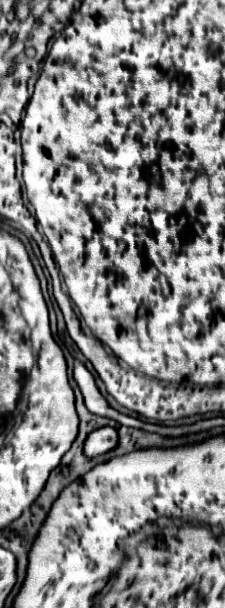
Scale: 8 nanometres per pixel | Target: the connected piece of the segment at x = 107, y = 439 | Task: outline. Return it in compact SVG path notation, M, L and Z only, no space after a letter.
M100 428L88 436L88 440L84 444L84 454L94 458L98 454L112 450L116 444L118 444L118 432L114 428Z

